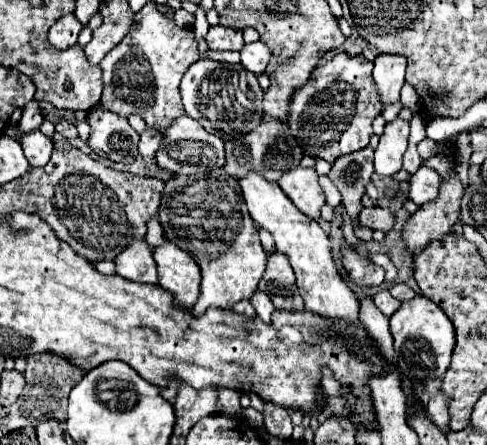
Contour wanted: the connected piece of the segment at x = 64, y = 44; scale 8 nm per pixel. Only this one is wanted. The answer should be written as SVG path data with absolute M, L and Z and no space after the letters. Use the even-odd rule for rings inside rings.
M67 14L63 18L59 18L51 30L49 30L49 42L55 46L55 48L69 48L73 44L77 44L77 36L81 32L81 22L77 20L75 14Z

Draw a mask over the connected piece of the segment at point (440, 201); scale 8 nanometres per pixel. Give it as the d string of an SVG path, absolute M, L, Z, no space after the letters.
M457 174L451 178L441 178L437 198L423 204L405 224L403 238L411 254L417 254L429 242L439 240L453 230L453 224L459 218L461 194L463 186Z

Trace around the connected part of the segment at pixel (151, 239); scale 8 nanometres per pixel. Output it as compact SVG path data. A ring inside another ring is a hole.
M155 216L147 220L147 236L145 236L145 240L147 240L151 246L159 246L159 244L163 244L163 240L165 240L163 228L161 228L161 224L159 224L159 220L157 220Z

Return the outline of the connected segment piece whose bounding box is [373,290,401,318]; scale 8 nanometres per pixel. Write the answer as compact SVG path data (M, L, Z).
M381 290L381 292L377 292L377 294L373 296L373 302L375 302L375 306L377 306L387 318L401 306L401 302L395 300L395 298L389 294L389 290Z

